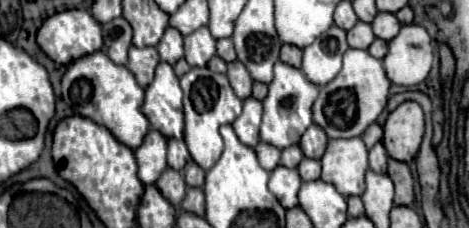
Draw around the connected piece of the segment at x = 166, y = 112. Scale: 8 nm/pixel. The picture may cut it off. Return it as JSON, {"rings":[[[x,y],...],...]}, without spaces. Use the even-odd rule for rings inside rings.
{"rings":[[[159,63],[153,83],[145,87],[141,105],[151,129],[161,131],[167,139],[183,139],[183,91],[169,63]]]}

